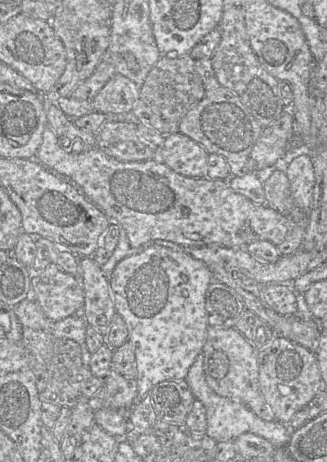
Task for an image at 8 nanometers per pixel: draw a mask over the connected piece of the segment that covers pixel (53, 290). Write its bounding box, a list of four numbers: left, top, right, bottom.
[31,264,84,320]

